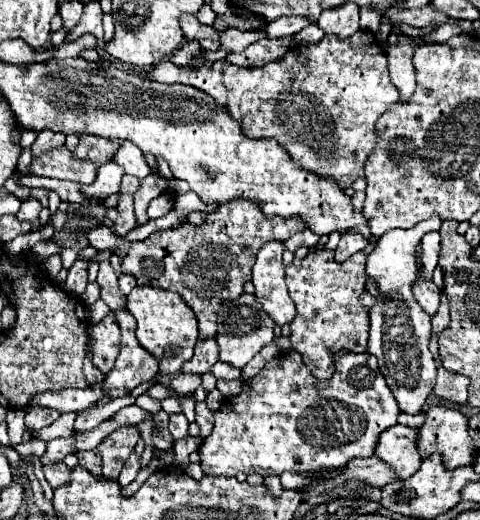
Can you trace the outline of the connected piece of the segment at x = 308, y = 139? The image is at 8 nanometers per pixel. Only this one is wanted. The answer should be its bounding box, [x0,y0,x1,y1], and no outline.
[222,31,398,189]

